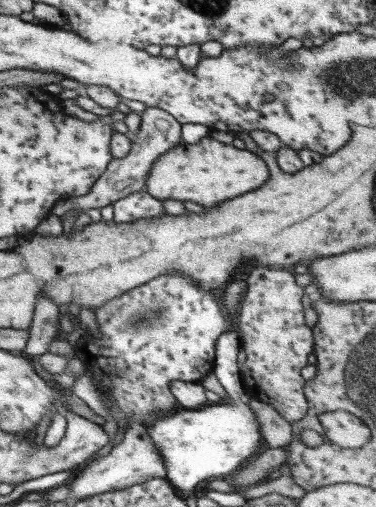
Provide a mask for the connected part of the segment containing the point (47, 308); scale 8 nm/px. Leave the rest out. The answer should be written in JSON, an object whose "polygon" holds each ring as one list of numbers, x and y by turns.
{"polygon":[[39,296,30,336,23,351,26,356,32,358,47,353,50,342,60,336,57,320,59,320,59,306,53,300]]}

